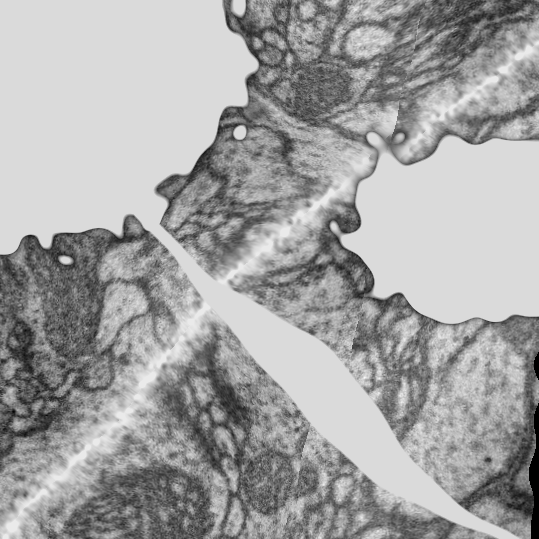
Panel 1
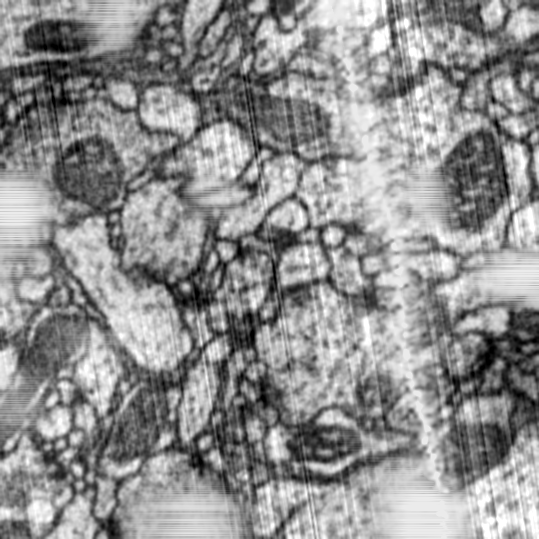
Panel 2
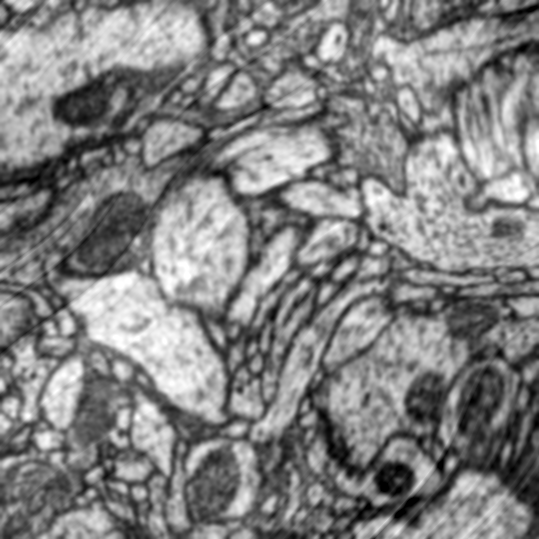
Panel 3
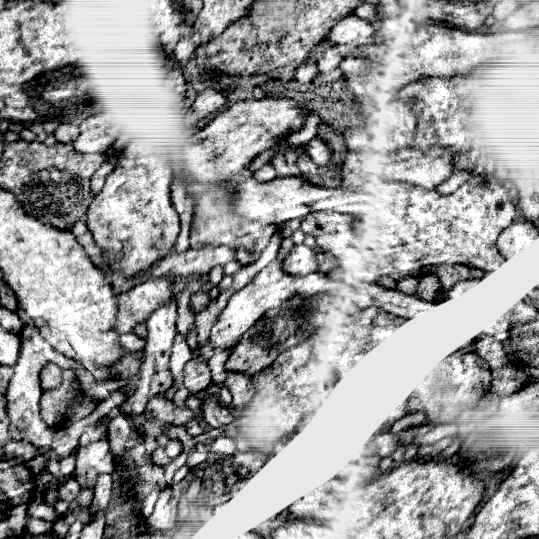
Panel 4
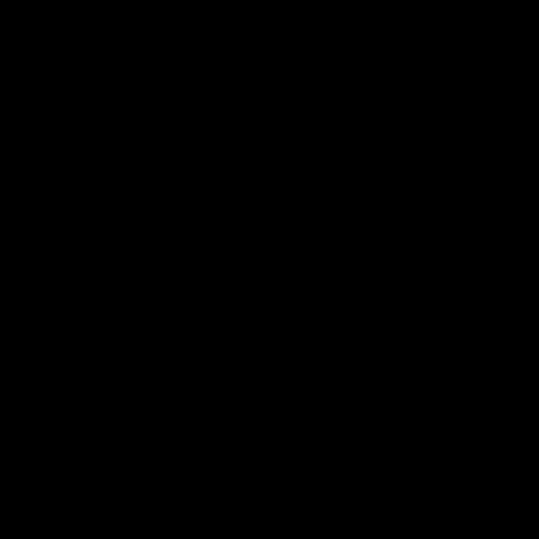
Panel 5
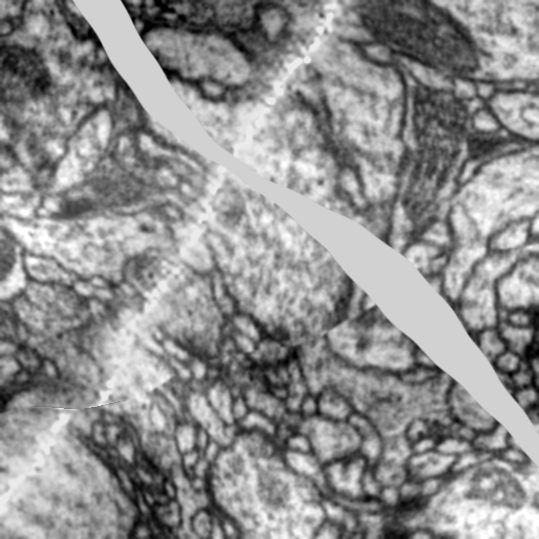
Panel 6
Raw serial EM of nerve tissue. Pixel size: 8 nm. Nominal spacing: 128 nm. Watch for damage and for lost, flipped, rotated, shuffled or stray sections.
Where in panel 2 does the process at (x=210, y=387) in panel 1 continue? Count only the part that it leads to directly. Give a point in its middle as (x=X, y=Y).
(x=373, y=265)

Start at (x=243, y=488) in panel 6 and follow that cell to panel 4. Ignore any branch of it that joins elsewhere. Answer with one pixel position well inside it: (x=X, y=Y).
(x=164, y=517)

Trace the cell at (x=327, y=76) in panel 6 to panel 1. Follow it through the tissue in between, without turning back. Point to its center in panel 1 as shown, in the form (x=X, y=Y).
(x=249, y=156)

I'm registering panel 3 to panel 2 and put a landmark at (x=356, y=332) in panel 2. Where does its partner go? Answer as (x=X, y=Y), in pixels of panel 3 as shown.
(x=406, y=333)

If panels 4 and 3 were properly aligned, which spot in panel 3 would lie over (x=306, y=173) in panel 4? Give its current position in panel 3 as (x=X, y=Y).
(x=387, y=178)

